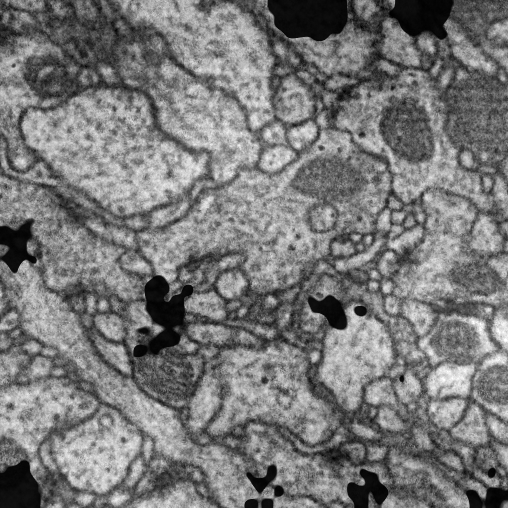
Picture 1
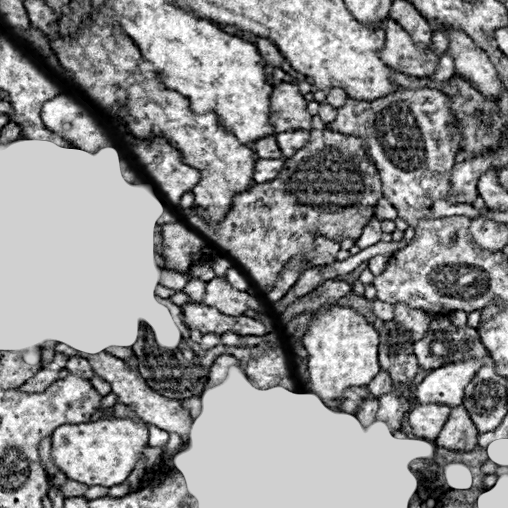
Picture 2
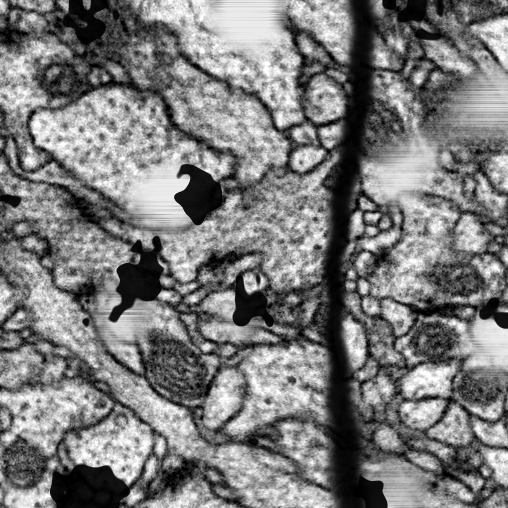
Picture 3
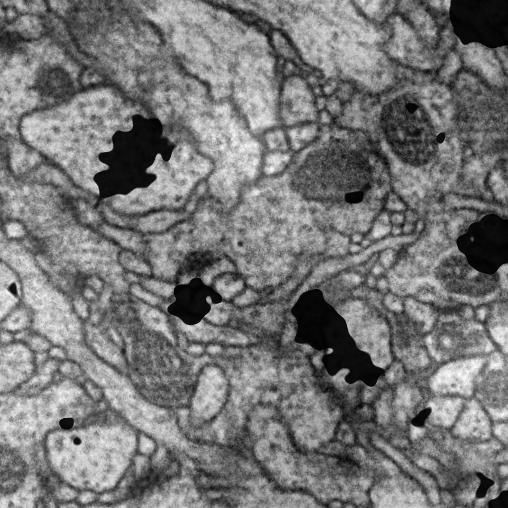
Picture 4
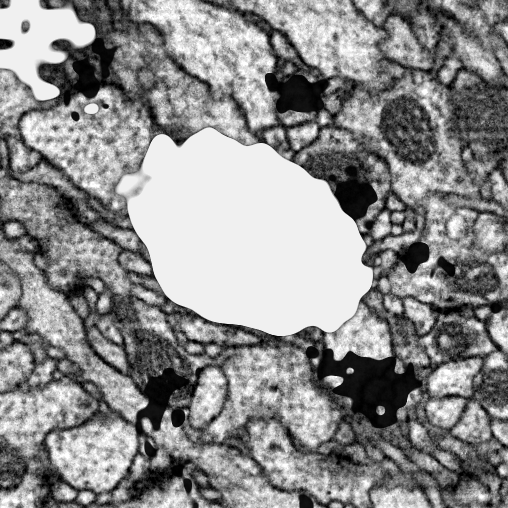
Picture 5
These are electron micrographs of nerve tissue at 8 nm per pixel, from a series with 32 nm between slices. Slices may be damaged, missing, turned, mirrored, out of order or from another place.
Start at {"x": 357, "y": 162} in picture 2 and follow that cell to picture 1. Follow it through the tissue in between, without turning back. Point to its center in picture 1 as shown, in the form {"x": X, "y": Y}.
{"x": 266, "y": 215}

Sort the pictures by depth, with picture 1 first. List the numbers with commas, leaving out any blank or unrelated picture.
1, 3, 5, 4, 2

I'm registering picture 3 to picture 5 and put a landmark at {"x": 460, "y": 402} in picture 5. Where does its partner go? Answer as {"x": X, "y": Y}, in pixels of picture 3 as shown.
{"x": 439, "y": 403}

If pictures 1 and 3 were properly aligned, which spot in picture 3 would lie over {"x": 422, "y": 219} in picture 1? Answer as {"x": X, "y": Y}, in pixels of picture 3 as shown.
{"x": 399, "y": 220}

